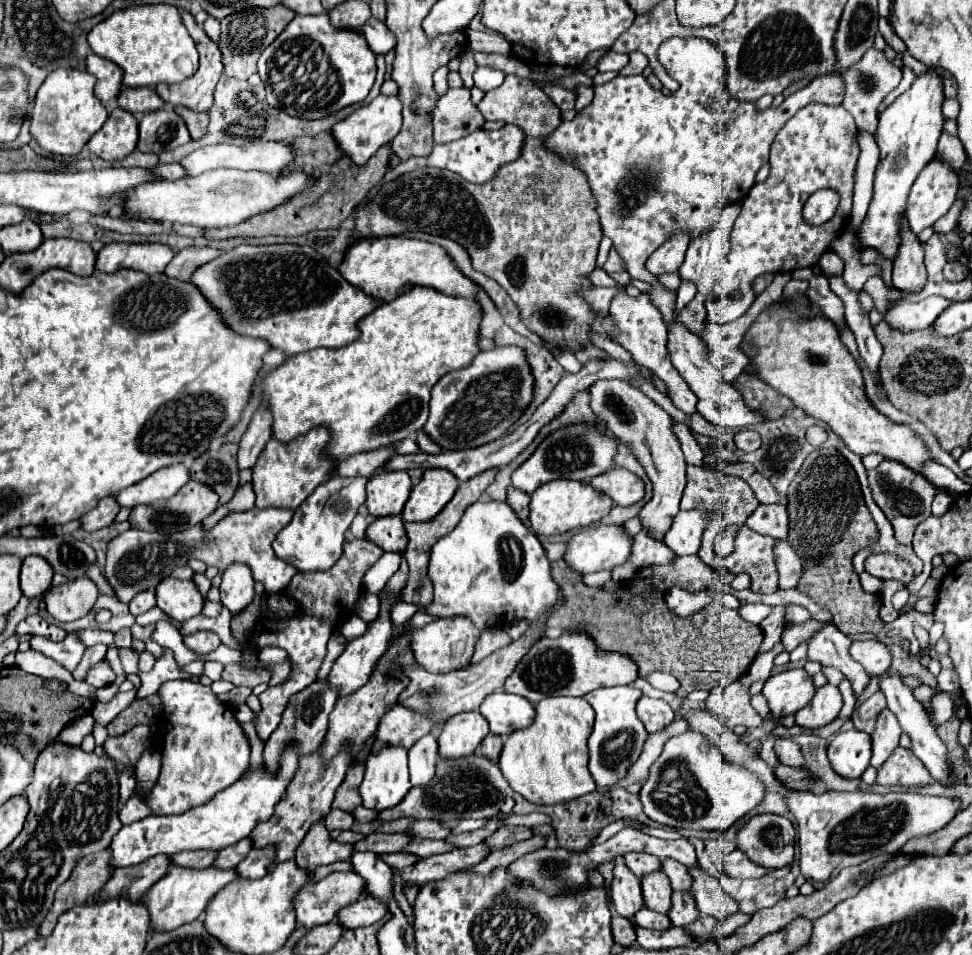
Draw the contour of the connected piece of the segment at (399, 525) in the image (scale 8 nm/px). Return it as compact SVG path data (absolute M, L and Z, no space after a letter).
M401 516L375 518L375 522L367 528L365 536L377 546L381 546L385 552L403 554L407 548L407 534Z

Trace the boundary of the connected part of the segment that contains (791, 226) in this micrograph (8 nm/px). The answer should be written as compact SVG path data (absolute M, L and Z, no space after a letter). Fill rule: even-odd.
M809 104L807 108L799 110L775 136L775 142L771 146L771 174L765 182L755 184L749 194L743 200L741 214L735 220L733 232L731 232L731 252L727 256L727 272L721 278L719 286L715 286L715 292L711 292L705 300L707 308L707 322L725 324L733 322L739 316L747 312L747 308L753 304L755 294L751 290L751 282L765 274L765 272L793 272L797 268L811 268L819 262L819 258L831 250L831 244L841 236L847 220L851 218L853 208L853 184L855 184L855 168L859 158L859 146L857 146L857 126L853 116L843 108L829 108L821 104ZM821 188L831 188L839 194L839 208L837 214L825 222L823 226L811 226L803 220L801 210L805 200Z

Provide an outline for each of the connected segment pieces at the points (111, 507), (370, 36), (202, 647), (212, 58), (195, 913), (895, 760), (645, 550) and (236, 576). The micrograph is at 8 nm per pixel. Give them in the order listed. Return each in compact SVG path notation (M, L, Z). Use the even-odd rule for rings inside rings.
M113 496L103 498L103 500L97 504L97 508L93 508L93 510L81 520L83 530L95 532L95 530L101 530L101 528L105 528L105 526L111 526L111 524L115 522L115 516L119 514L119 510L121 510L121 506L117 504L117 500L115 500Z
M371 18L363 28L365 28L363 36L367 38L369 48L375 54L387 54L389 50L395 48L395 44L397 44L395 34L383 22L379 22L377 18Z
M195 632L195 634L187 634L183 636L183 642L189 650L193 650L199 656L211 654L213 650L217 650L221 646L221 640L215 632Z
M181 10L181 18L183 18L183 24L187 26L191 38L195 40L195 46L199 50L199 68L193 76L189 76L187 80L179 82L179 84L159 84L157 86L157 94L171 106L185 106L185 108L191 108L191 110L199 110L199 112L205 112L211 108L211 100L213 100L213 90L215 90L215 84L219 82L221 74L223 74L223 64L221 64L221 50L215 42L209 40L209 36L203 32L203 28L197 26L197 22L193 20L191 12L187 10Z
M171 866L167 876L161 878L157 884L153 884L153 888L149 892L145 892L145 896L143 896L143 902L147 904L149 914L151 914L153 928L161 930L161 932L169 932L171 928L177 928L177 926L183 926L191 920L201 918L207 904L211 902L211 898L221 888L225 888L229 882L233 882L237 878L239 878L239 874L235 868L217 870L215 866L209 866L209 868L197 870L197 868Z
M897 746L877 772L877 784L927 786L931 782L931 774L923 766L923 762L903 746Z
M641 530L635 536L635 548L631 560L627 564L613 568L613 580L615 582L627 582L633 578L637 570L643 566L655 566L655 564L673 564L679 556L665 544L663 538L651 538L647 530Z
M233 562L221 574L221 604L233 614L241 612L253 600L253 574L247 564Z

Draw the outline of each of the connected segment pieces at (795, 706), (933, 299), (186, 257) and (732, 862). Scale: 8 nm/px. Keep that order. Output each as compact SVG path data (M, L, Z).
M787 670L771 676L761 694L767 698L773 716L787 716L807 706L815 694L815 686L805 670Z
M929 296L917 304L901 300L899 304L895 304L895 308L891 308L891 312L887 312L885 320L893 328L899 326L903 332L917 330L917 328L925 328L925 326L933 324L953 304L955 302L951 302L943 296Z
M197 246L183 248L183 250L179 250L179 252L173 256L173 260L167 264L165 274L171 276L171 278L189 280L199 266L215 260L217 256L221 256L221 250L217 250L217 248L197 248Z
M733 850L731 854L723 856L721 862L721 872L729 878L737 878L737 880L749 880L749 878L761 878L767 874L767 870L763 866L753 864L747 856L743 856L743 852Z

